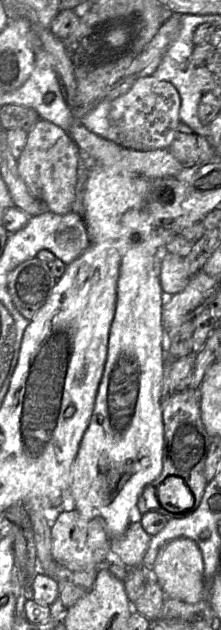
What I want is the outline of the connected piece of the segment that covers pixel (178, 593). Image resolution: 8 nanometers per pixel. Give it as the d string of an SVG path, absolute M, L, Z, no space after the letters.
M185 537L176 538L163 546L153 564L153 572L164 593L170 598L186 603L197 603L204 599L204 563L197 544Z

